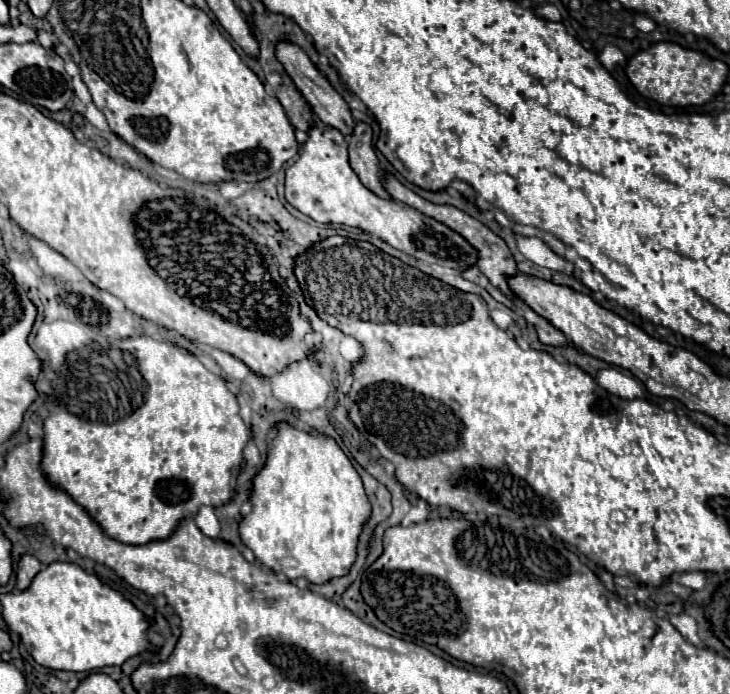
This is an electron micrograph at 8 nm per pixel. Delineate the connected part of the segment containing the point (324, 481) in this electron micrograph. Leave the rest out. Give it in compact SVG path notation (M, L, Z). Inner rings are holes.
M285 423L277 425L277 435L269 449L267 463L253 481L251 503L253 511L241 519L241 541L255 553L257 561L271 571L283 573L289 581L305 577L315 585L323 585L349 573L357 559L359 535L371 517L371 505L365 497L361 477L339 445L329 437L317 433L309 435ZM283 559L289 559L289 563L285 565Z

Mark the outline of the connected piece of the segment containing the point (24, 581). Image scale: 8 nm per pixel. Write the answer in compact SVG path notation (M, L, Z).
M23 555L17 571L17 589L25 591L39 571L41 571L41 563L33 555Z

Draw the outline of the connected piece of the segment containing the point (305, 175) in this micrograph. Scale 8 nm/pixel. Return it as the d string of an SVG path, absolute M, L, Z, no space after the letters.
M317 123L309 127L307 141L301 145L297 161L285 169L285 199L317 223L357 227L365 233L381 237L391 247L405 251L425 263L451 269L465 269L477 263L477 251L459 233L405 203L383 199L369 191L359 181L357 173L353 173L349 167L347 141L333 127L321 129Z

